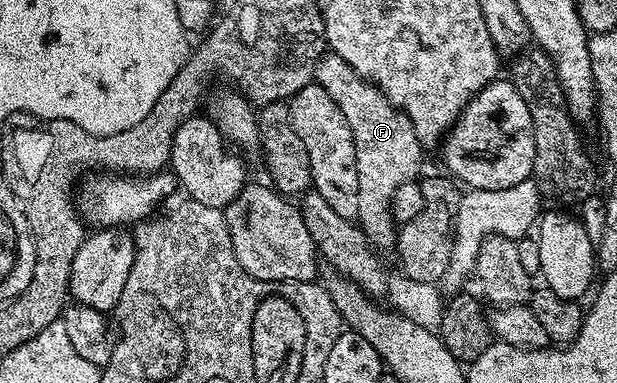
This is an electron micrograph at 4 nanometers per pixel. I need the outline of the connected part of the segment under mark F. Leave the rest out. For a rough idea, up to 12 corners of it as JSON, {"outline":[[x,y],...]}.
{"outline":[[327,53],[314,82],[357,149],[357,223],[394,248],[393,193],[425,148],[373,83]]}

